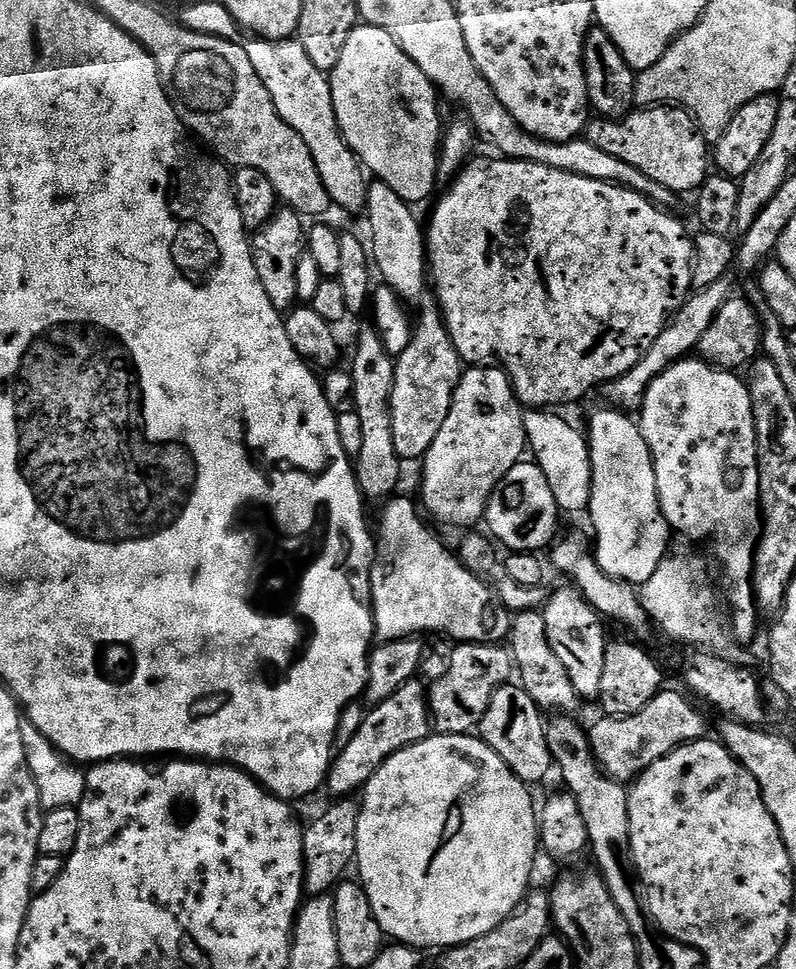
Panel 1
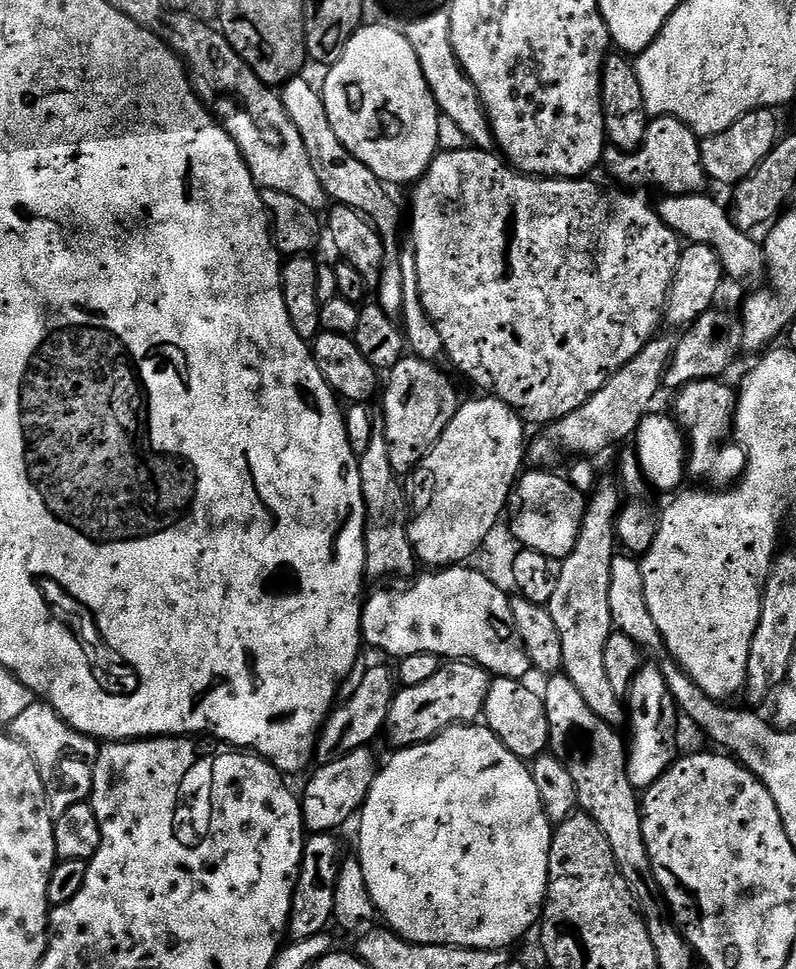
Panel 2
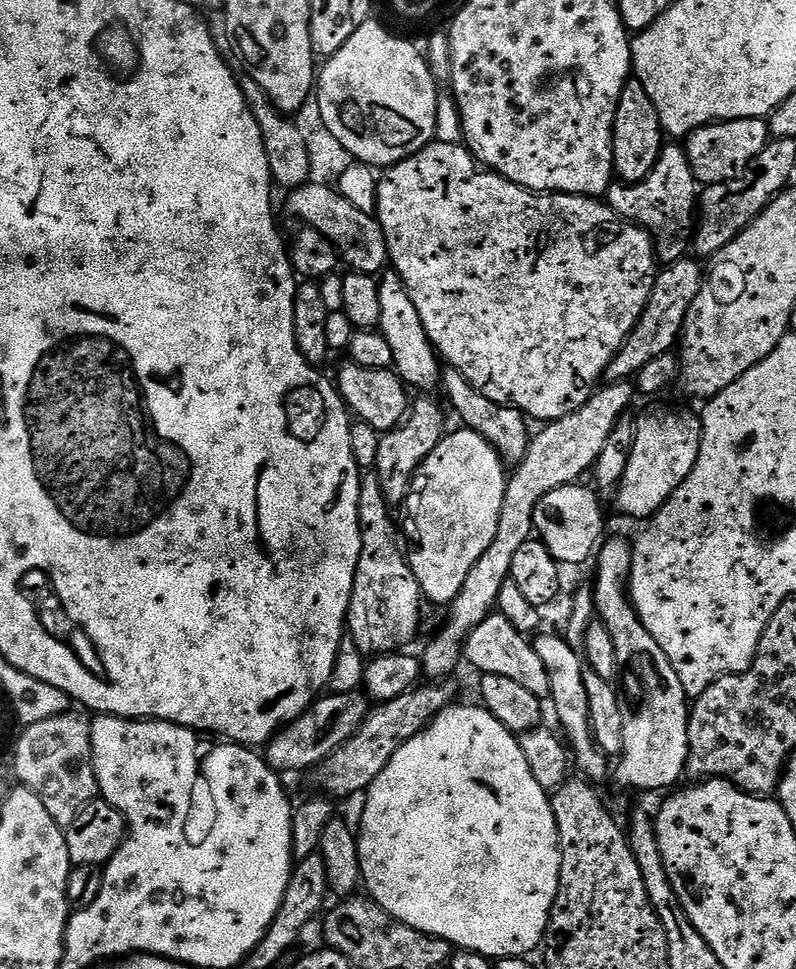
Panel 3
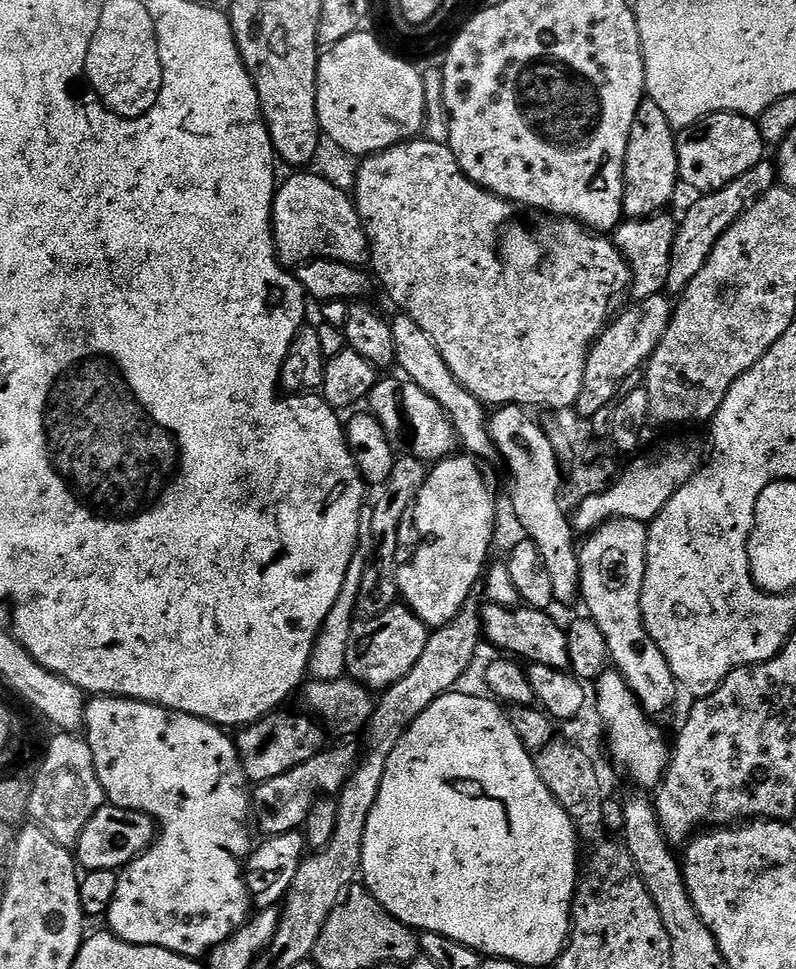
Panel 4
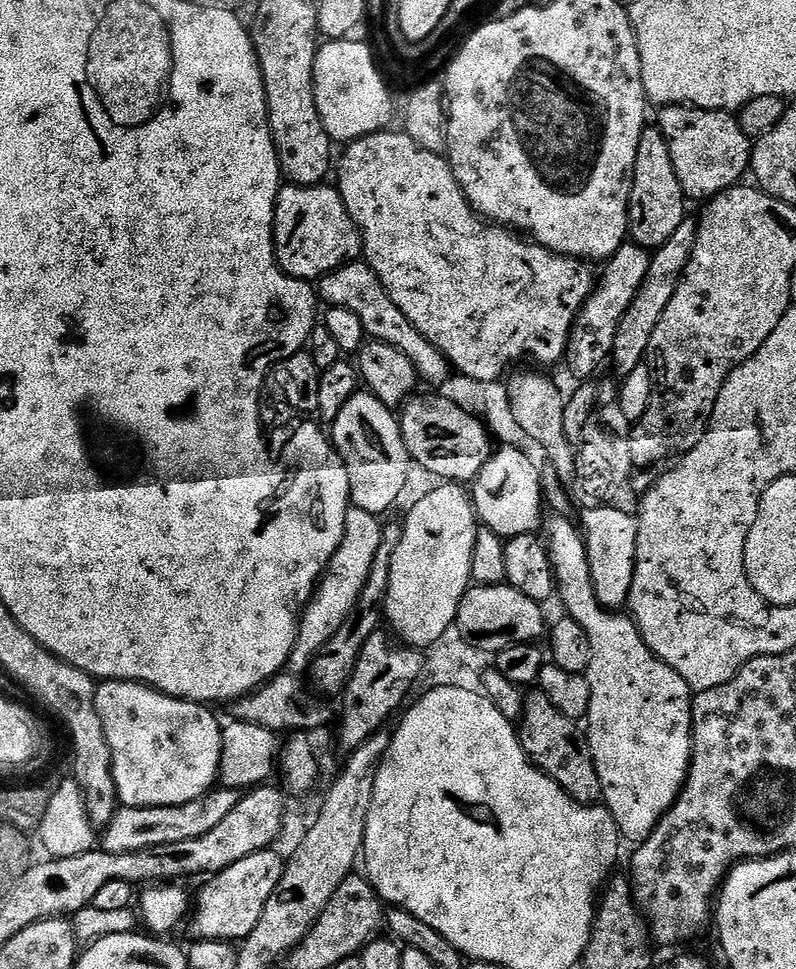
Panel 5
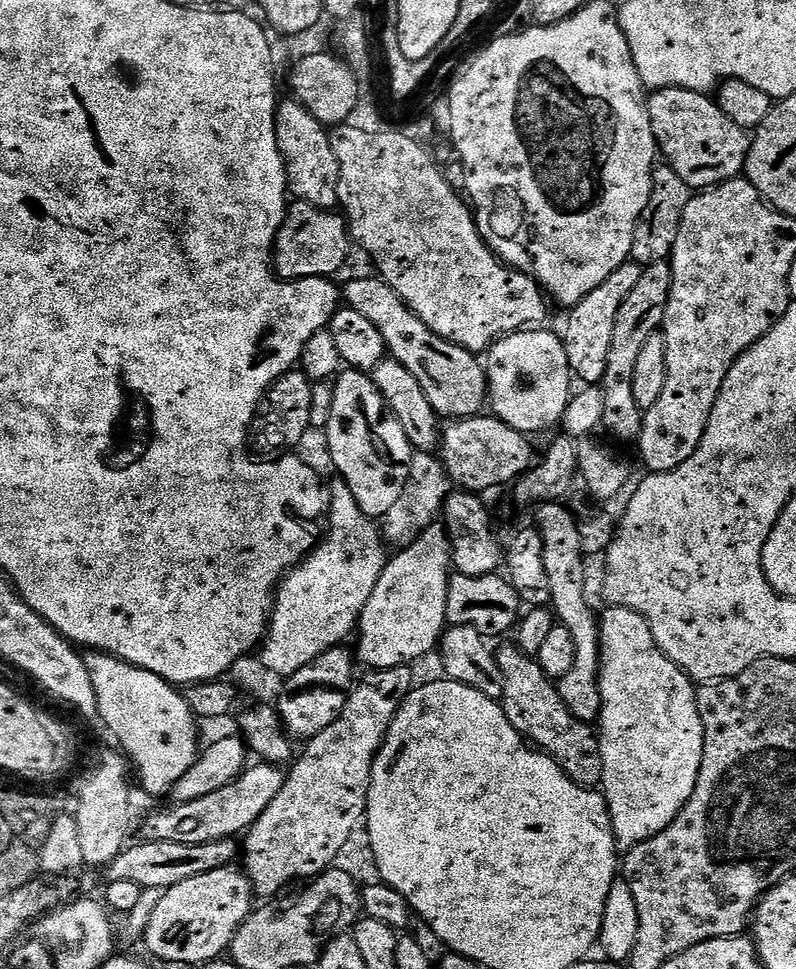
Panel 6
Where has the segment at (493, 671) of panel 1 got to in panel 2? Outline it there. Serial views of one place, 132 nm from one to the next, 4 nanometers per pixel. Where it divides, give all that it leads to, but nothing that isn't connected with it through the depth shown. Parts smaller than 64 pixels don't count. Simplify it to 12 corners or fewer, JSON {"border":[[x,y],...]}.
{"border":[[445,663],[390,702],[393,749],[484,715],[490,673]]}

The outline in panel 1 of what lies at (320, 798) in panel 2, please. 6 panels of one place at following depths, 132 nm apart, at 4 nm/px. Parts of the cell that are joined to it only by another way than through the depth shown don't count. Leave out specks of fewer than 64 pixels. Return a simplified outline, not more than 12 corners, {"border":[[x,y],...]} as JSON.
{"border":[[419,679],[375,705],[326,781],[359,793],[394,753],[434,728]]}

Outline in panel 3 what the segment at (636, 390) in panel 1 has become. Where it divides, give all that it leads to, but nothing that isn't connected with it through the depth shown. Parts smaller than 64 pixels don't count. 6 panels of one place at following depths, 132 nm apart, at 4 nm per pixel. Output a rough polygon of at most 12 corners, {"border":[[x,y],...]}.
{"border":[[605,383],[545,423],[507,477],[494,542],[422,653],[451,677],[496,608],[536,503],[596,465],[628,411],[631,383]]}

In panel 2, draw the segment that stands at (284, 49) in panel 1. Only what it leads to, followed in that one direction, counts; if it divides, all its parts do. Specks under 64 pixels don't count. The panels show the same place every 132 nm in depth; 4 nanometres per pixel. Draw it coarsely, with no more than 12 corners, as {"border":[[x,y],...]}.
{"border":[[311,79],[283,85],[284,109],[329,199],[394,238],[385,185],[338,141]]}

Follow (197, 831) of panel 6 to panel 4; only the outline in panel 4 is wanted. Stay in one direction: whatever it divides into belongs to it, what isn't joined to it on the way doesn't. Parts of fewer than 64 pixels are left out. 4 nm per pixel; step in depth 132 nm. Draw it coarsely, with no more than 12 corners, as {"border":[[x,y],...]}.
{"border":[[105,803],[74,846],[84,872],[123,870],[157,835],[145,812]]}

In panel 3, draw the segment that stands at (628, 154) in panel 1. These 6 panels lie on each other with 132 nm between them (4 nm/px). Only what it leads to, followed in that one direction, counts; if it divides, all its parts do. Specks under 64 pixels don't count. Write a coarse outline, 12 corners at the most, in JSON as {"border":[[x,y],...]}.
{"border":[[665,143],[642,182],[613,182],[609,208],[652,236],[664,266],[689,251],[698,185]]}

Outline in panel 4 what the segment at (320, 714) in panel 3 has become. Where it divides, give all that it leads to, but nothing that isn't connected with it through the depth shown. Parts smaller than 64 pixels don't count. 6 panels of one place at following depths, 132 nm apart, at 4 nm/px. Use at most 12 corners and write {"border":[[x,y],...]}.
{"border":[[292,712],[241,727],[236,753],[253,785],[321,751],[322,728]]}

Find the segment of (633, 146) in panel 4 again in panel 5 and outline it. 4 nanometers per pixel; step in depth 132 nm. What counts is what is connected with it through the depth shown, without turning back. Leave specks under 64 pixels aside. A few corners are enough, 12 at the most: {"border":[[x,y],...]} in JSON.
{"border":[[659,127],[638,142],[628,203],[631,243],[661,248],[686,197]]}

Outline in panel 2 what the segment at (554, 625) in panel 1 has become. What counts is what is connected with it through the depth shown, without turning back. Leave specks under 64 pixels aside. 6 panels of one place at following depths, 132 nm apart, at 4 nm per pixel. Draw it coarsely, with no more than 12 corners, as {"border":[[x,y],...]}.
{"border":[[601,479],[546,606],[566,674],[615,714],[602,654],[622,499]]}

